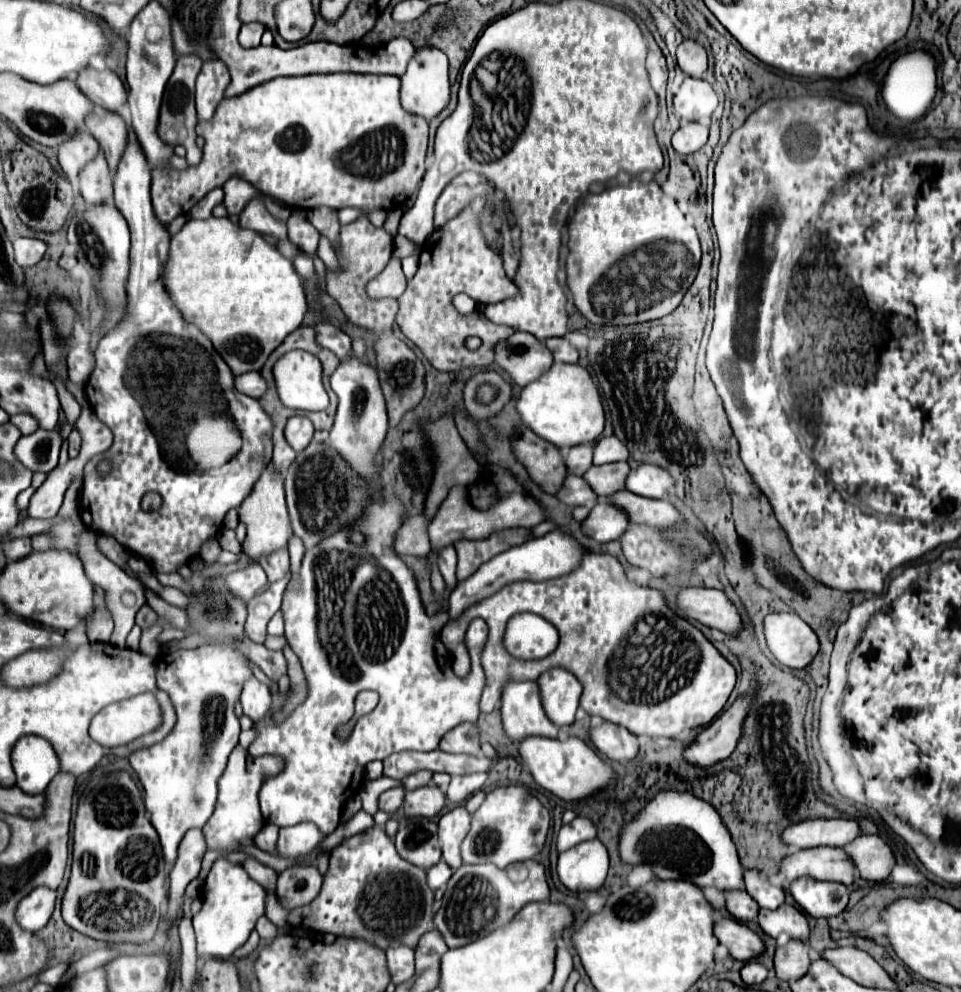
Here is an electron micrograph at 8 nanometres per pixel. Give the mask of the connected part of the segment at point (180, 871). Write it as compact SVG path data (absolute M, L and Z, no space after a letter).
M191 829L183 837L183 843L179 845L177 861L171 869L171 885L173 885L173 897L181 897L187 883L199 875L201 859L207 851L207 843L201 829Z

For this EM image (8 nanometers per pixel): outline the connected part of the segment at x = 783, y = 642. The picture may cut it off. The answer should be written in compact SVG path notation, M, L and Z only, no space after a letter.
M771 613L765 617L765 637L779 663L803 669L819 651L815 631L795 613Z

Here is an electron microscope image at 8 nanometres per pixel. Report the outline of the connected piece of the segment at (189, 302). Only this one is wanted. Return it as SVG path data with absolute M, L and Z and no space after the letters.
M229 217L189 219L183 229L171 237L163 283L167 295L171 295L171 301L175 303L183 319L195 323L203 331L203 335L211 339L215 351L219 351L219 355L231 367L233 375L259 371L269 353L301 325L307 311L303 285L293 269L293 261L283 257L275 249L275 245L271 245L257 231L243 229Z

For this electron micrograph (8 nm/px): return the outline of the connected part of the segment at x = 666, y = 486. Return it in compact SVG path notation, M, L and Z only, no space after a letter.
M639 465L627 477L627 489L635 495L643 495L649 499L661 499L675 485L675 479L667 475L661 467L655 465Z

